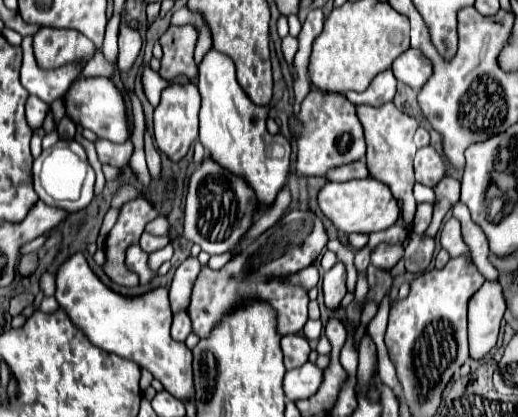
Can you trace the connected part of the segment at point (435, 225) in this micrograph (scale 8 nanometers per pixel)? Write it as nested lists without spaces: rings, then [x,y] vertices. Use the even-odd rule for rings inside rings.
[[[446,176],[442,182],[440,182],[440,186],[436,186],[434,188],[434,192],[436,192],[436,206],[434,206],[434,216],[432,216],[432,222],[430,222],[430,226],[428,226],[428,230],[424,232],[426,236],[436,236],[436,232],[438,232],[438,228],[440,228],[440,224],[442,224],[442,218],[444,218],[444,214],[450,210],[450,206],[452,204],[456,204],[458,200],[460,200],[460,182],[456,180],[456,178],[452,178],[452,176]]]

